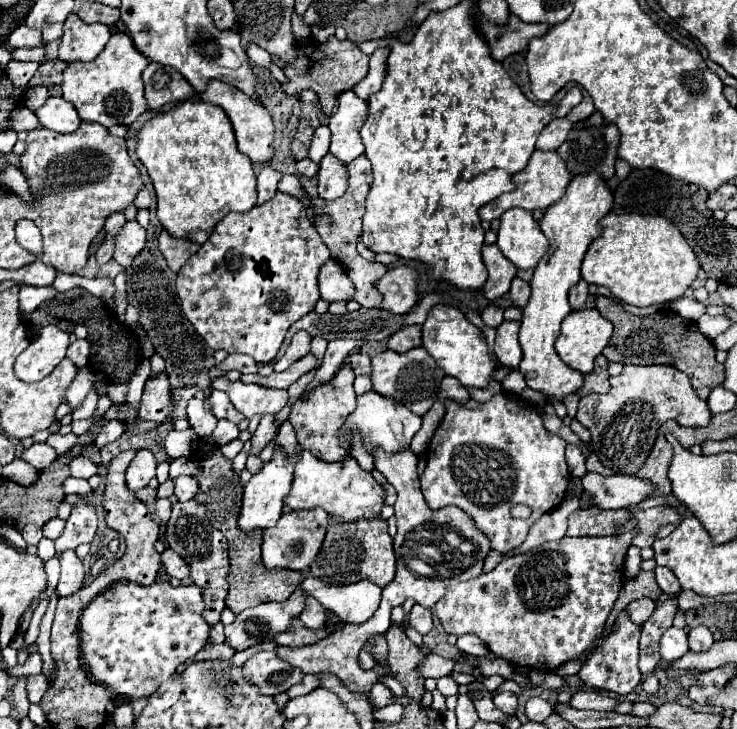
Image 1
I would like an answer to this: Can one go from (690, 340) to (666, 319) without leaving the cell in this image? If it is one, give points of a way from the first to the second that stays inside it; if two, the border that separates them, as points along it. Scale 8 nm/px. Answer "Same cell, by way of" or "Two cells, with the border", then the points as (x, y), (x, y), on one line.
Same cell, by way of (675, 331)

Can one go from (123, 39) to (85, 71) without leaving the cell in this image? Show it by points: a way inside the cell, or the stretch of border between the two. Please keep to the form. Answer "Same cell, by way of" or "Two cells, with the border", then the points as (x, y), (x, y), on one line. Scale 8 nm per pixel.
Same cell, by way of (107, 53), (98, 73)

